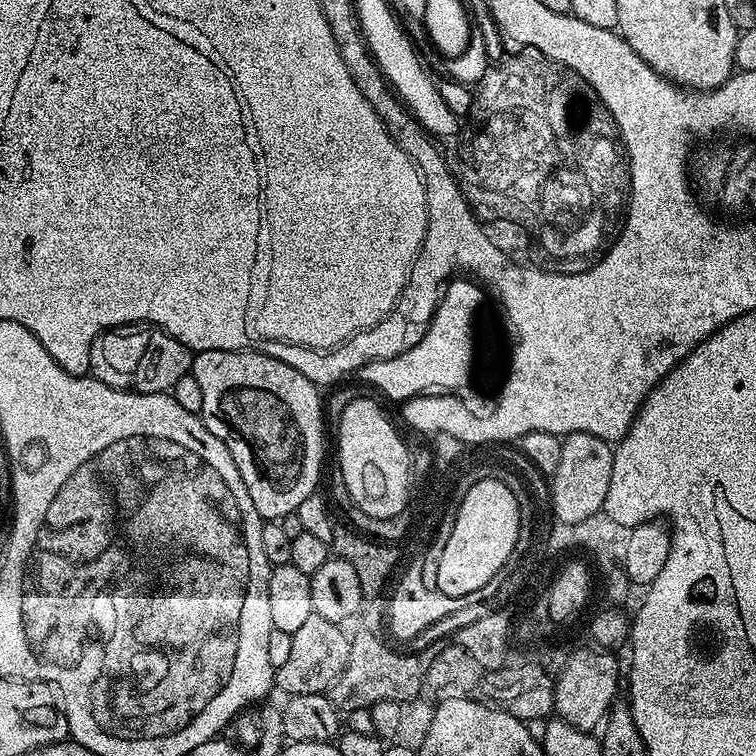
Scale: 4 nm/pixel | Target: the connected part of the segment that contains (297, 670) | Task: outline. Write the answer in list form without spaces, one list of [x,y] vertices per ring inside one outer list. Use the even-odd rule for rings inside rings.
[[[312,615],[306,618],[299,630],[292,632],[290,655],[286,663],[274,672],[274,684],[284,691],[285,697],[302,694],[327,693],[332,683],[346,670],[346,662],[350,658],[350,636],[341,625],[330,622],[330,618]]]

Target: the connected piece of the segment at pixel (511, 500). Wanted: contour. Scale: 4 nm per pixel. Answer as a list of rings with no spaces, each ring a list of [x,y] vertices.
[[[494,480],[475,482],[457,507],[457,517],[454,519],[450,540],[446,542],[442,558],[438,562],[438,590],[442,590],[442,594],[447,596],[471,594],[483,588],[486,582],[490,582],[494,574],[502,571],[518,539],[519,514],[518,498],[510,492],[509,486]]]

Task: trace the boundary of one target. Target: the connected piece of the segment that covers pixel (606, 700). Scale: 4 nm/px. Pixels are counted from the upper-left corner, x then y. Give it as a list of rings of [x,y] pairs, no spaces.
[[[595,646],[580,648],[568,656],[564,669],[554,676],[555,715],[582,732],[595,733],[617,699],[616,687],[620,684],[620,664],[613,653]]]

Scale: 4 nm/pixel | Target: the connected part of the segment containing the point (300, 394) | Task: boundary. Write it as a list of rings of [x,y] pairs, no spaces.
[[[251,350],[197,352],[192,358],[190,375],[198,378],[198,387],[202,389],[202,410],[198,415],[206,430],[230,450],[230,458],[234,458],[234,466],[238,466],[238,474],[242,474],[250,502],[254,502],[261,521],[279,522],[284,515],[295,512],[307,496],[317,491],[316,483],[320,480],[326,427],[321,389],[312,384],[310,378],[298,374],[298,370],[286,366],[286,362]]]

